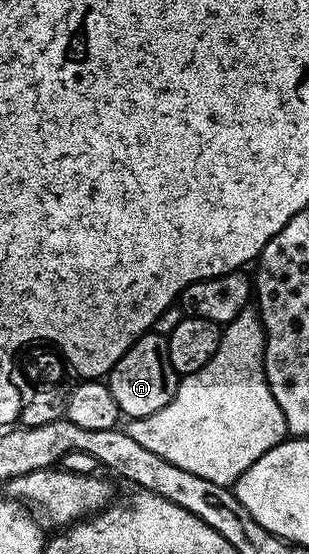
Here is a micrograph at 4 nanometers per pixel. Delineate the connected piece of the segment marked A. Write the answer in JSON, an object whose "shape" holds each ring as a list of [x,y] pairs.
{"shape":[[[148,331],[138,337],[121,355],[121,359],[112,367],[105,378],[109,391],[113,391],[113,399],[117,399],[117,407],[124,418],[148,417],[153,411],[161,411],[179,386],[180,374],[176,373],[173,363],[169,363],[169,347],[167,338],[157,332]]]}

